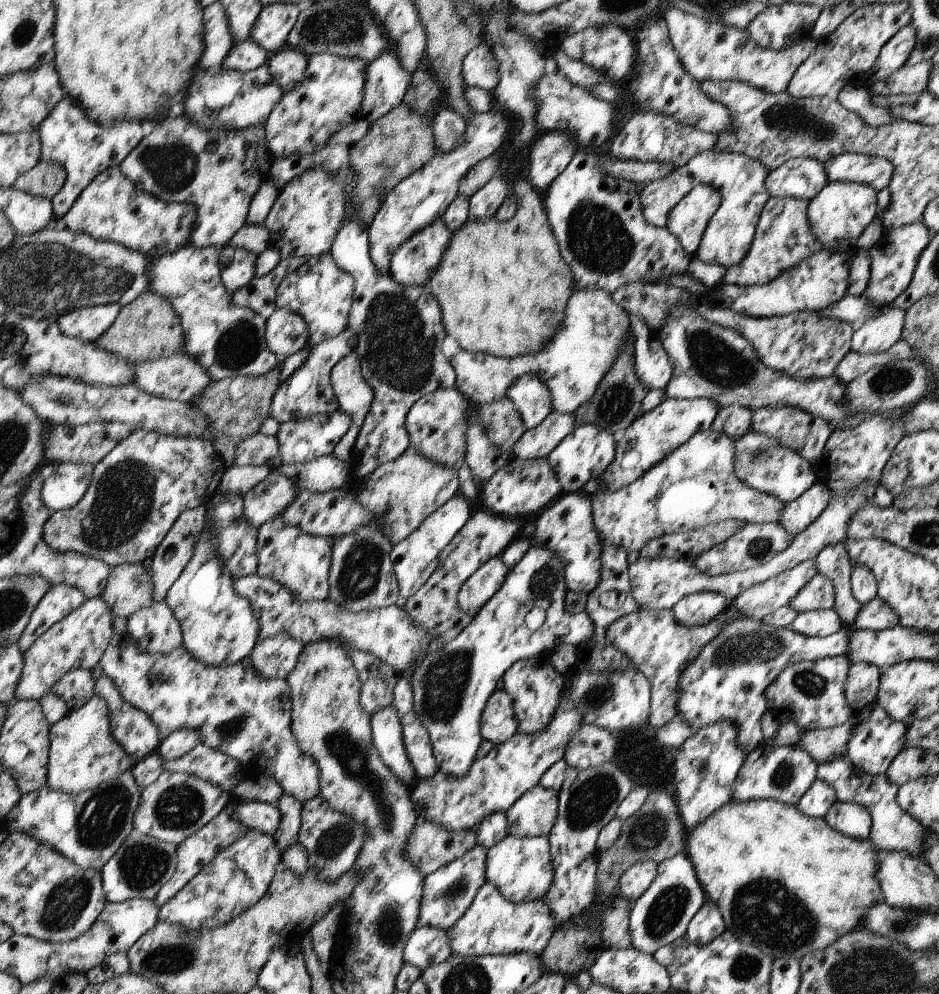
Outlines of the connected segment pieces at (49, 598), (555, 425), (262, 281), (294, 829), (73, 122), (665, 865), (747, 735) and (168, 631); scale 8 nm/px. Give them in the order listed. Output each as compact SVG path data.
M62 583L52 584L44 598L36 605L30 620L18 639L18 648L23 654L41 637L46 630L52 629L57 622L85 604L85 593L78 587Z
M554 410L536 428L525 431L511 454L518 459L541 459L547 456L576 428L573 413Z
M306 257L282 258L272 272L266 276L255 276L246 286L236 291L233 294L233 301L238 306L251 308L256 314L267 320L277 309L275 298L282 279L287 274L298 270L300 265L303 265L307 260Z
M283 795L277 804L281 812L281 823L275 832L274 840L282 854L299 842L302 805L303 803L290 795Z
M66 95L41 122L38 130L41 134L41 158L44 161L62 163L69 171L69 178L64 188L52 198L54 220L58 224L72 208L80 193L98 176L121 162L144 140L142 126L138 121L122 121L112 127L102 127L86 116L76 100Z
M685 852L662 861L653 884L645 890L643 896L633 902L630 913L629 929L632 931L632 948L644 954L653 955L658 949L684 937L690 922L705 904L704 890L700 886L696 867Z
M744 617L726 625L724 632L720 633L713 641L705 646L697 660L680 676L681 693L677 702L680 710L676 716L685 720L693 732L713 725L715 722L730 721L737 724L736 744L745 752L751 753L764 742L762 732L762 718L768 709L764 691L773 681L776 681L781 672L790 665L800 661L814 662L823 658L849 654L852 636L848 627L842 627L838 632L827 637L807 637L788 627L775 627L762 619Z
M165 600L138 610L127 620L126 635L148 654L168 654L183 646L181 621Z

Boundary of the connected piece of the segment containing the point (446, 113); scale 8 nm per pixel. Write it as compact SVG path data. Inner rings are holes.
M448 107L440 108L432 116L434 144L438 151L451 151L465 141L465 132L468 122Z

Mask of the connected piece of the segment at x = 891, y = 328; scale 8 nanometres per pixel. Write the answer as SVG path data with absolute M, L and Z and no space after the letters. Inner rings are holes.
M890 308L877 317L868 319L856 328L852 350L859 353L881 353L903 339L905 311Z

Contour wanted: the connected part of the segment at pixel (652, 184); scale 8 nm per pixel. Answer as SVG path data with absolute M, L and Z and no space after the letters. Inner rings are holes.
M674 169L665 177L650 181L640 189L645 218L655 227L667 226L669 212L686 196L696 180L685 169Z

